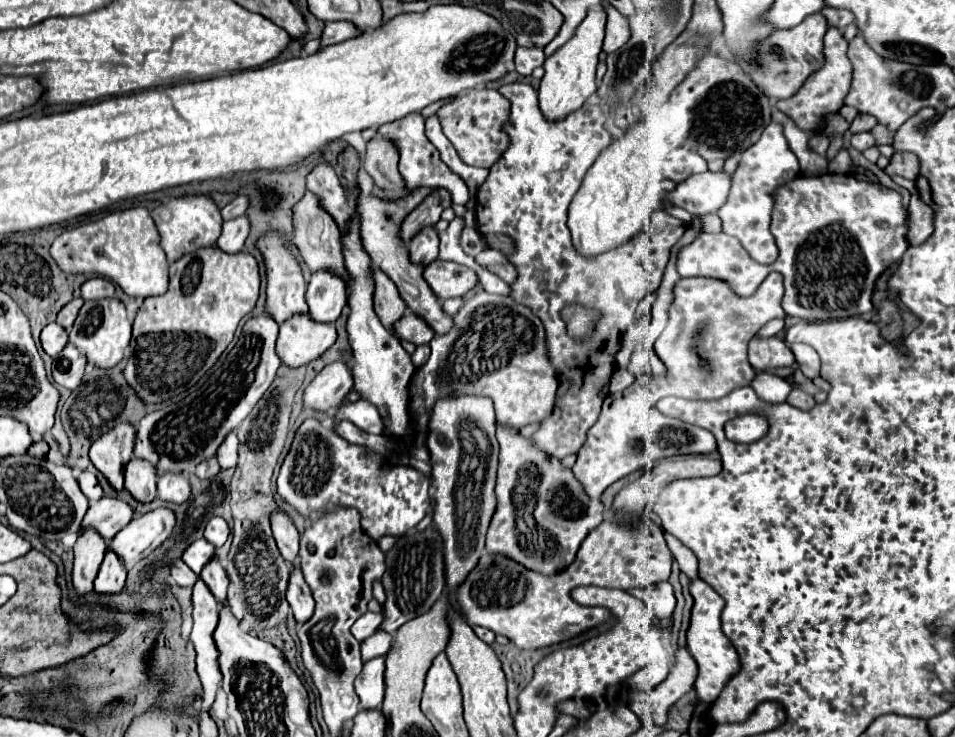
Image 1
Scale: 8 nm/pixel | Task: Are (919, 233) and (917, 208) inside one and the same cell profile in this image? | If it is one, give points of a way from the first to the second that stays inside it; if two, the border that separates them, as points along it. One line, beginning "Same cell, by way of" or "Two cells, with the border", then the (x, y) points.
Same cell, by way of (915, 221)

